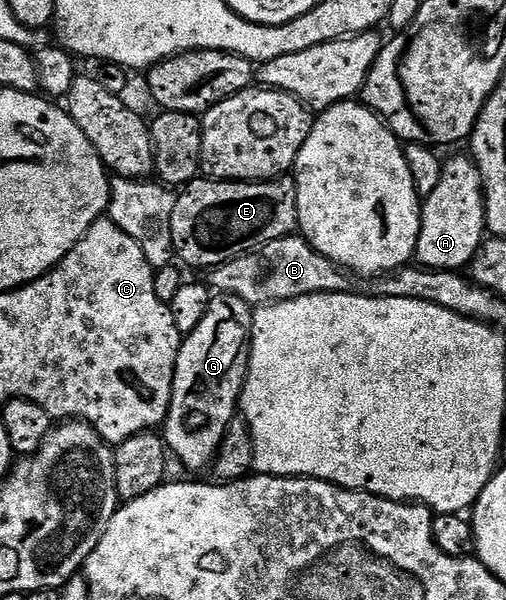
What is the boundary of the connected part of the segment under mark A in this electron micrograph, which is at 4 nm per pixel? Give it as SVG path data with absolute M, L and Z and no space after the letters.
M458 154L455 158L450 159L447 157L443 161L440 184L436 184L436 189L422 202L422 223L420 224L418 243L414 249L414 258L417 265L424 266L428 270L465 271L478 254L488 234L486 191L482 188L482 177L478 171L478 163L474 161L473 157L463 154Z

